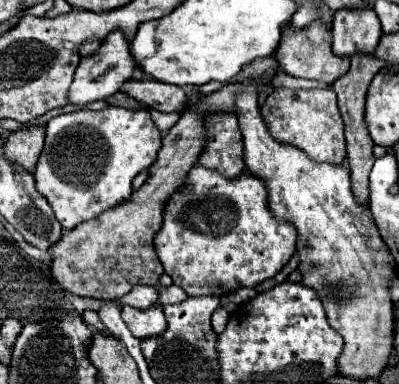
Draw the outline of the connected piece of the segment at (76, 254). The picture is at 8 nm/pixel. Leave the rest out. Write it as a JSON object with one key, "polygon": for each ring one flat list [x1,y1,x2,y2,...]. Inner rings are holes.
{"polygon":[[248,78,242,82,226,84,222,90,212,92,208,96,200,96,192,106,188,106,176,126,172,126,162,138,162,148,158,152,156,162,148,168,148,180,132,194,132,198,116,208,102,212,98,218,88,222,80,222,80,226,72,230,64,230,62,238,50,248,52,266,50,272,54,280,68,292,76,296,88,296,98,300,120,300,124,294,132,290,136,284,156,286,162,270,162,262,154,250,154,236,162,224,162,210,172,192,176,192,190,170,190,166,202,154,206,146,206,128,204,120,216,112,238,114,236,110,236,94,242,90,262,92,272,88,272,80,264,82,260,78],[108,232,110,232,110,248,108,248]]}

